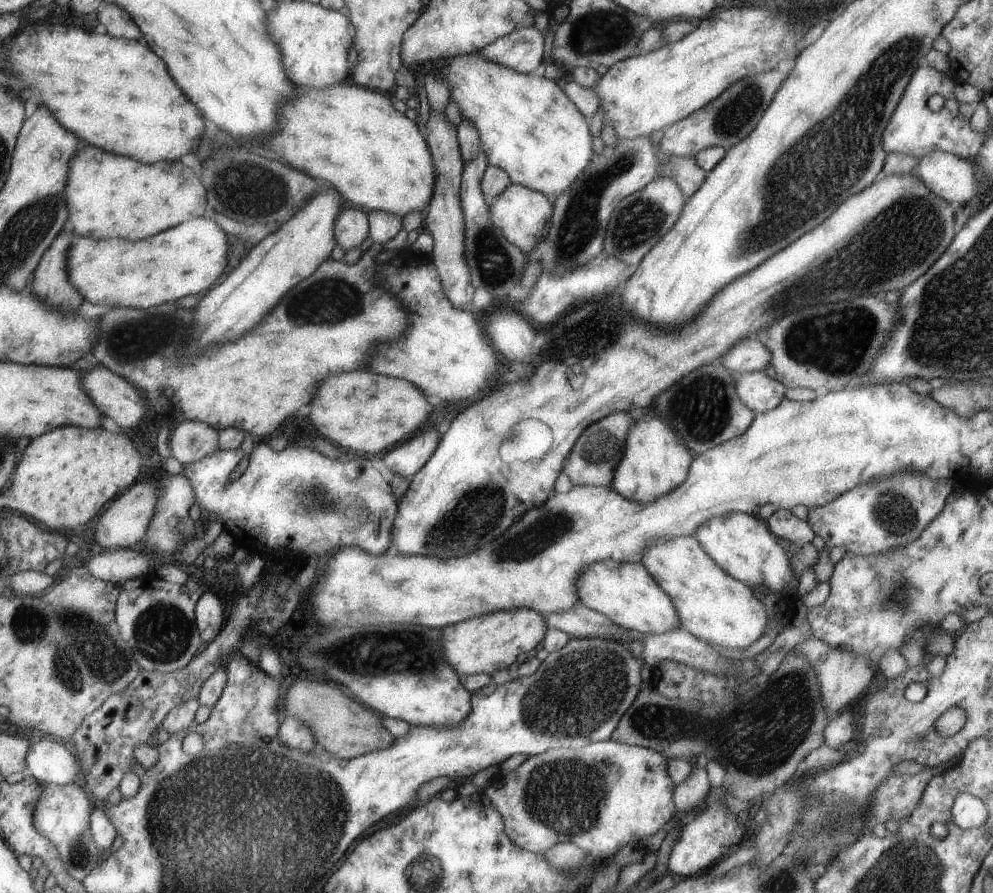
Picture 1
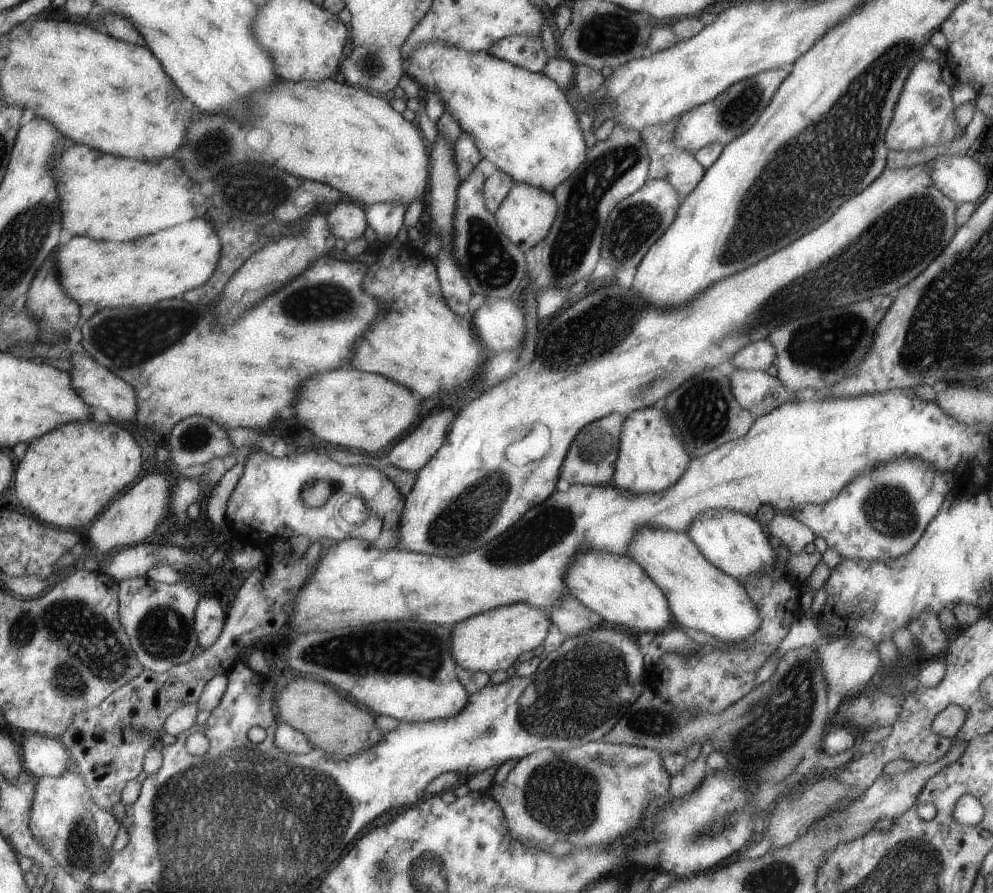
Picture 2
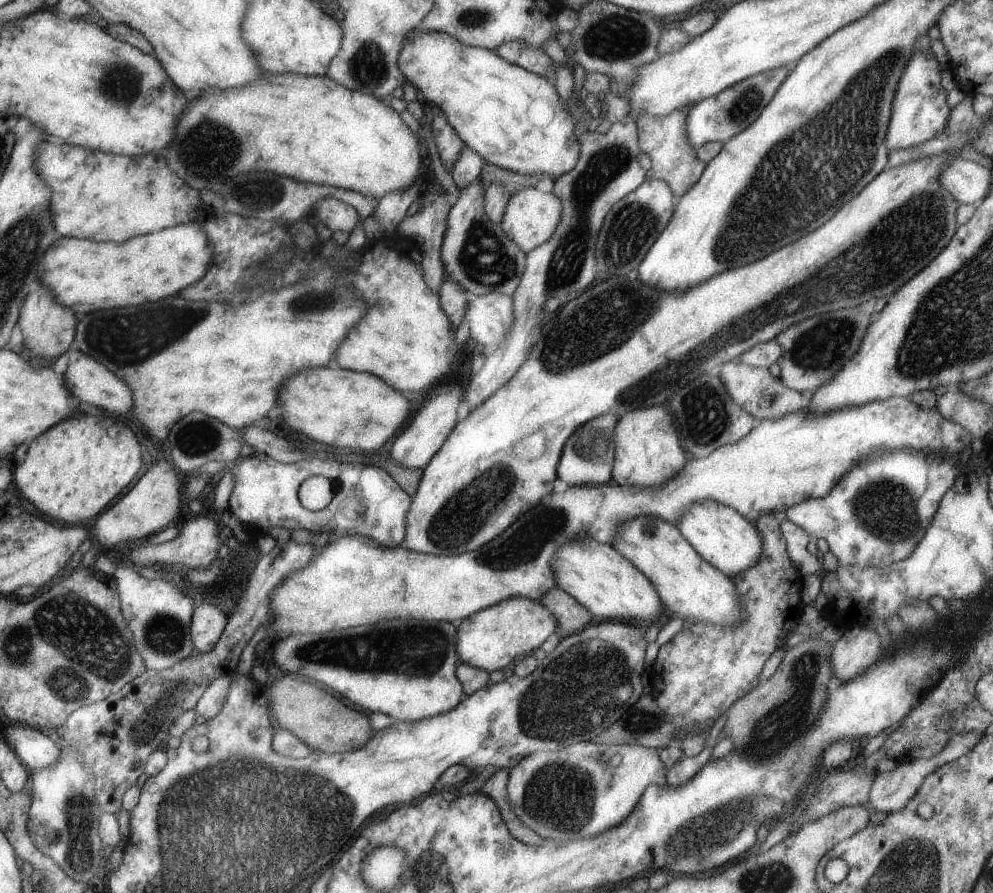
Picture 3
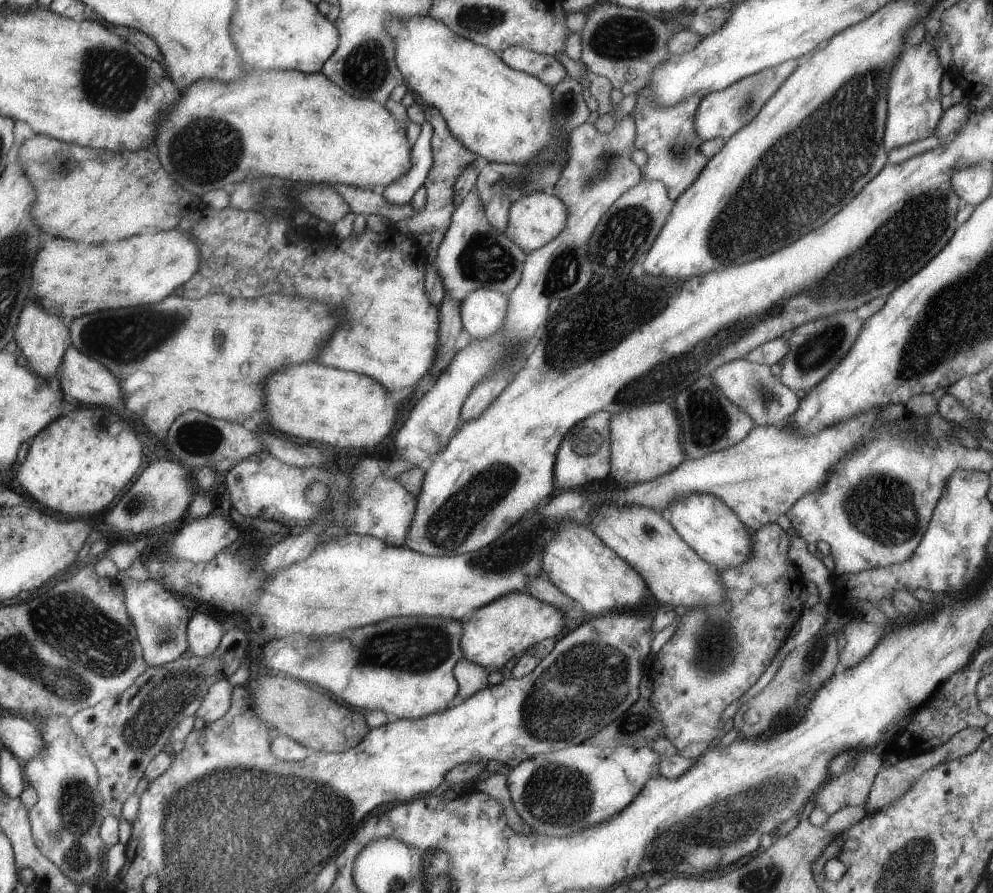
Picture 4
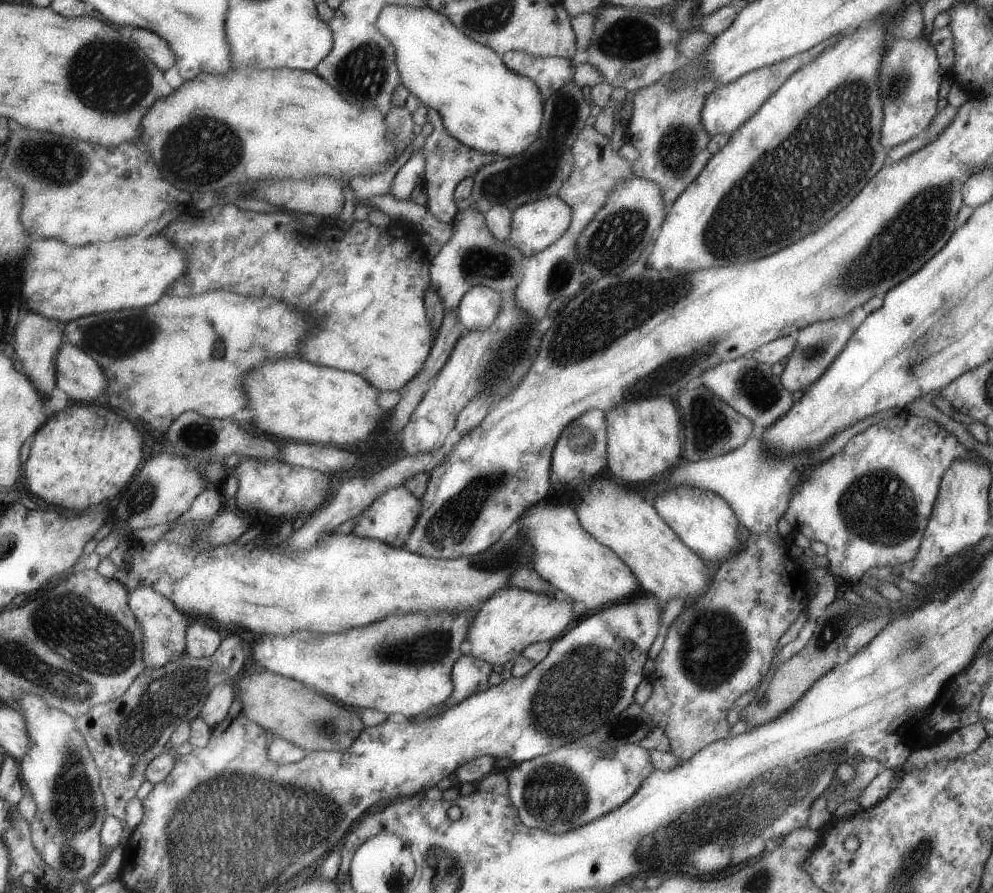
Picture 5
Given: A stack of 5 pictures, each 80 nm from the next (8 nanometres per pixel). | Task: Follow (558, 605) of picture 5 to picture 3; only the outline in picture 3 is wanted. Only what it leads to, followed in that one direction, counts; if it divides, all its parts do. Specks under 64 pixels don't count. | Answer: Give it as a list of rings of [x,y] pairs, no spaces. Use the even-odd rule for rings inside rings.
[[[507,598],[456,623],[456,654],[460,662],[489,674],[501,671],[515,656],[530,654],[555,632],[559,632],[557,622],[544,605],[529,598]]]

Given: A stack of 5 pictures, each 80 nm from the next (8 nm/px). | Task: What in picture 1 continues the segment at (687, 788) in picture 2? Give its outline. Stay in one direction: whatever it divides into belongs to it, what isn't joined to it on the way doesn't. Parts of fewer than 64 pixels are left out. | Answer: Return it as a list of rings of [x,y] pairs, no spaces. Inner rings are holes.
[[[693,761],[692,768],[693,770],[689,772],[689,778],[673,788],[673,803],[676,814],[661,827],[661,829],[664,829],[664,837],[671,828],[678,825],[681,816],[685,816],[687,812],[703,806],[703,800],[712,788],[708,782],[705,769],[700,768]]]

